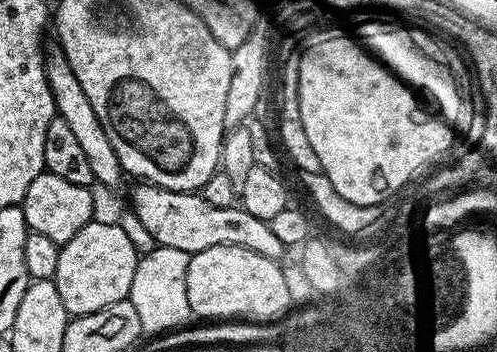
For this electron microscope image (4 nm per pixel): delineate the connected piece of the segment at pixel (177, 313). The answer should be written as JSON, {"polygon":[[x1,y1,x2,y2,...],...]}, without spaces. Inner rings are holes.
{"polygon":[[155,245,151,254,143,253,136,264,136,276,132,276,132,288,130,289,129,301,132,308,136,308,136,316,140,318,140,324,147,335,165,335,167,332,174,332,177,326,182,326,186,321,191,321,192,315,190,305,186,296,186,276,190,255,180,252,178,248]]}

